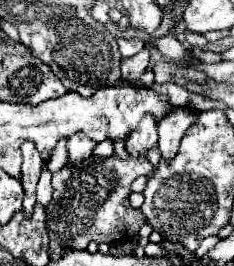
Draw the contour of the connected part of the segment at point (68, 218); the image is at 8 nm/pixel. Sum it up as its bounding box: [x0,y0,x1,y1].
[46,154,152,250]

